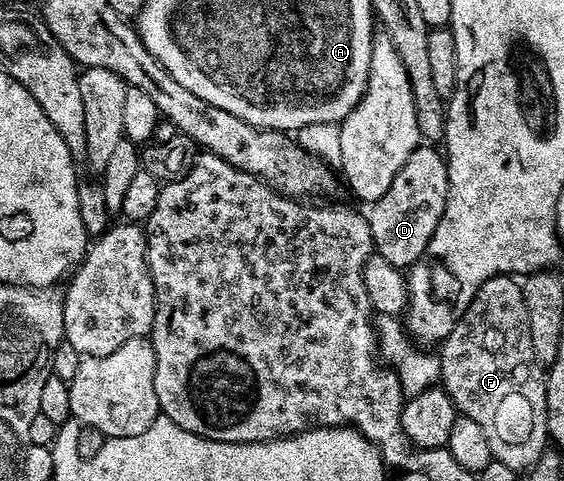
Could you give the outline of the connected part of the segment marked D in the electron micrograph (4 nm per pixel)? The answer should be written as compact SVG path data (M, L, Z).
M419 146L408 154L408 160L392 178L392 186L384 190L379 200L369 205L368 219L374 250L392 266L403 270L409 269L428 246L448 198L448 178L446 177L446 157L434 146Z

